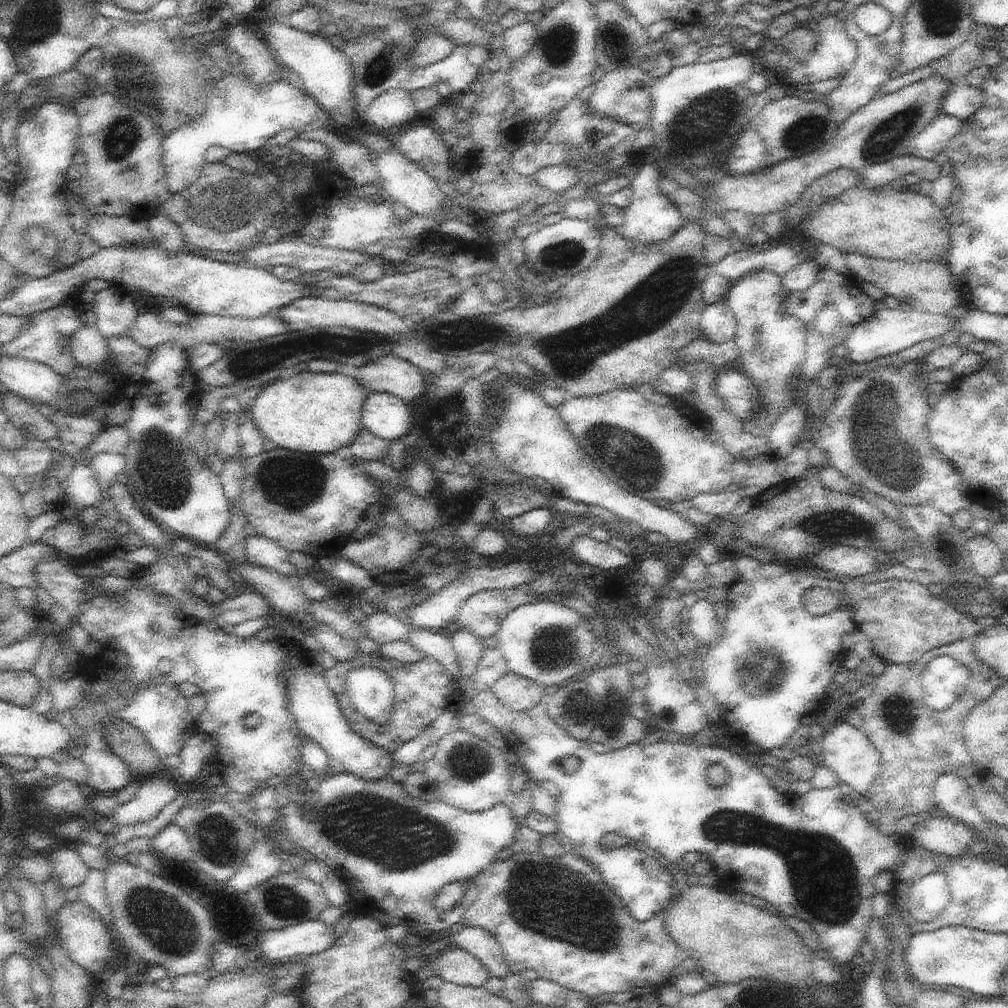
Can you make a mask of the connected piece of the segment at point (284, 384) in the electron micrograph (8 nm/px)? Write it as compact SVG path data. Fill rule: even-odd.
M294 374L289 379L276 379L261 389L249 408L251 417L277 447L310 454L334 453L342 446L350 446L363 427L362 411L369 390L354 377L345 374Z

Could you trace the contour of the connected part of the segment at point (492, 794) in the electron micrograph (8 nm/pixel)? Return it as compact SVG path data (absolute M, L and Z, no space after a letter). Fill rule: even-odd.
M457 729L454 733L444 734L436 746L436 754L426 762L424 771L436 783L439 790L438 800L470 812L484 812L503 802L512 792L513 768L498 747L484 739Z

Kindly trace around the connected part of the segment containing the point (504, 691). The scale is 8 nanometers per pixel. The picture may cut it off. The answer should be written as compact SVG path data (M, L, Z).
M510 670L491 689L502 704L519 713L531 711L540 701L547 699L543 686Z

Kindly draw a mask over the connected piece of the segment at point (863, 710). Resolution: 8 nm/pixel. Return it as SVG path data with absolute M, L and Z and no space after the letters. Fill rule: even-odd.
M964 639L941 646L941 648L932 649L920 656L915 663L887 664L885 671L875 679L876 687L872 693L853 708L863 720L861 729L882 757L882 770L878 778L870 785L866 796L864 796L874 806L876 825L882 834L894 835L896 822L903 816L929 812L934 808L937 804L934 785L939 776L944 773L954 773L967 779L979 772L977 764L973 761L972 755L966 746L963 733L964 721L968 718L972 709L990 698L996 692L996 689L1004 684L1004 681L987 664L976 658L973 649L974 641L975 639ZM945 652L958 662L965 664L970 669L971 677L967 689L958 697L955 704L950 705L947 712L938 712L930 709L925 703L922 686L923 672L930 660Z

